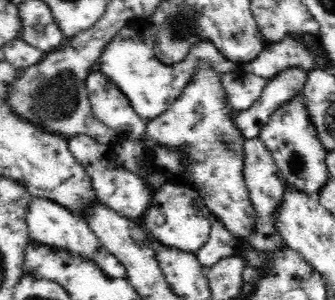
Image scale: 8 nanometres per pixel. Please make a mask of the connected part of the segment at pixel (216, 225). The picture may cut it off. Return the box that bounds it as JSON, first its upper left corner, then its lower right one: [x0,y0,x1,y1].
[195,218,243,269]

